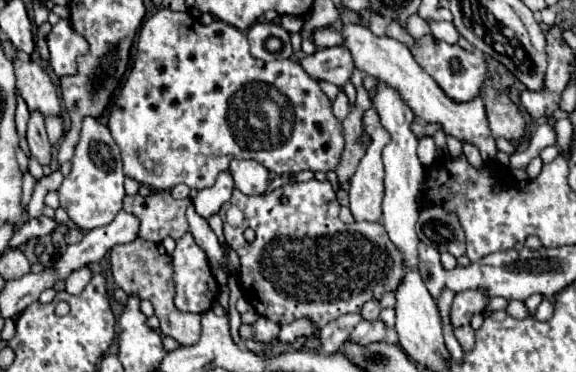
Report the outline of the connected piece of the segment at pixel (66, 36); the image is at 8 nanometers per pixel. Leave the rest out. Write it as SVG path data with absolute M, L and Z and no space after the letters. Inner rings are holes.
M60 20L52 26L52 32L48 36L48 48L50 48L50 66L56 72L56 76L74 76L78 66L76 58L80 54L88 54L88 42L82 34L76 34L72 30L70 20Z

